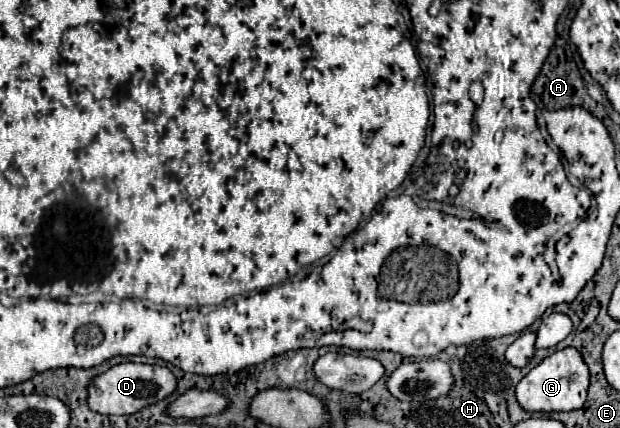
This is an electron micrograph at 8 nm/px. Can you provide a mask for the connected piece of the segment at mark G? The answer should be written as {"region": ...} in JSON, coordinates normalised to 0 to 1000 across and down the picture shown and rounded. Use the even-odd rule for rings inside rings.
{"region":[[[908,813],[882,832],[834,897],[834,935],[850,963],[931,958],[944,944],[947,907],[950,907],[950,860],[944,855],[937,822],[931,813]]]}

